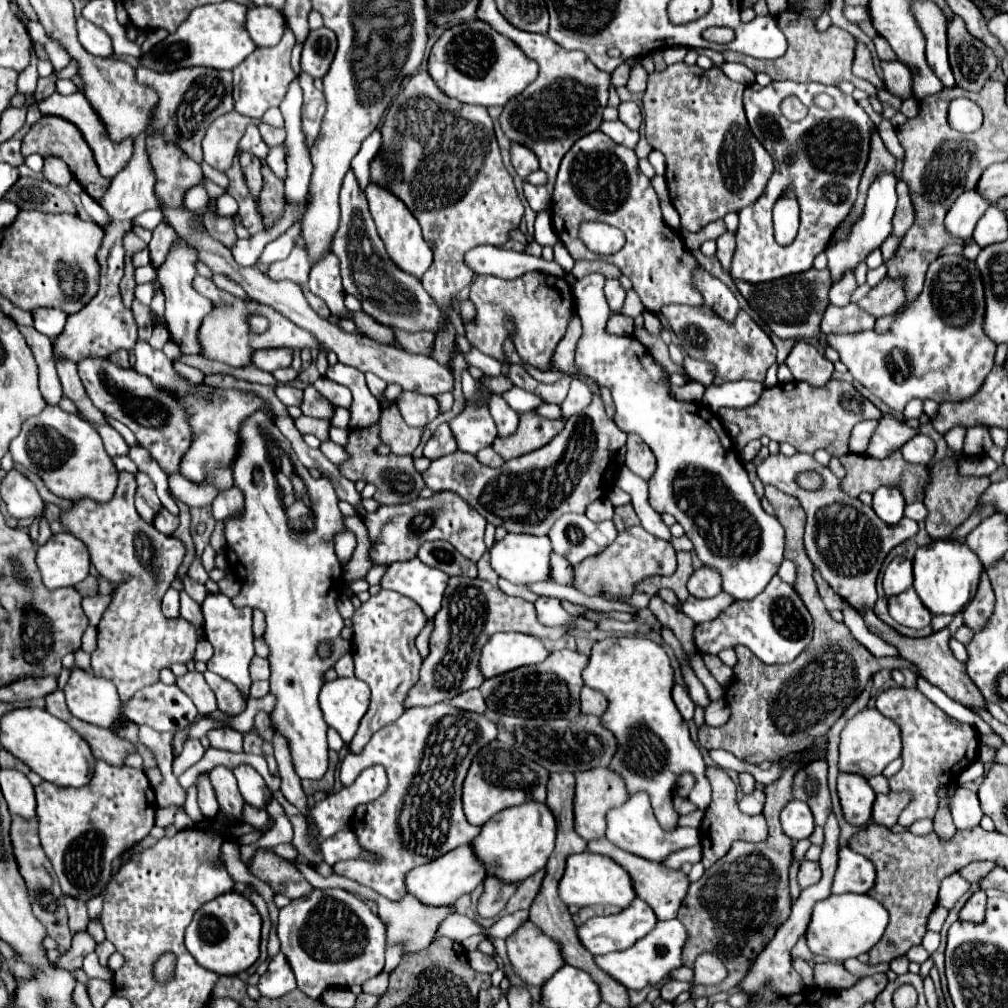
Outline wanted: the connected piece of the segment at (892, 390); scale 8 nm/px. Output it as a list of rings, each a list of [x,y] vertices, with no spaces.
[[[942,255],[930,263],[920,297],[900,315],[884,335],[864,331],[856,335],[828,335],[828,343],[838,351],[840,361],[852,377],[880,397],[894,411],[902,411],[910,399],[932,399],[936,403],[972,397],[994,365],[996,345],[982,331],[984,287],[976,265],[962,255]]]

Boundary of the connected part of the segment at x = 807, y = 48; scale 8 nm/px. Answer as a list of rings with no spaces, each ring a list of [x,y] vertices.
[[[784,11],[778,15],[778,27],[784,31],[784,35],[788,37],[788,51],[786,55],[782,55],[780,59],[774,61],[760,61],[760,69],[756,71],[764,71],[768,73],[774,81],[782,81],[782,79],[792,79],[798,83],[810,83],[810,81],[820,81],[824,85],[836,85],[838,81],[846,79],[852,81],[858,89],[864,89],[870,97],[876,95],[876,89],[864,81],[858,79],[852,73],[852,63],[854,63],[854,51],[856,51],[856,41],[854,37],[840,29],[840,27],[828,27],[828,31],[818,33],[814,29],[814,19],[808,17],[808,33],[806,33],[806,15],[796,15],[794,11]]]

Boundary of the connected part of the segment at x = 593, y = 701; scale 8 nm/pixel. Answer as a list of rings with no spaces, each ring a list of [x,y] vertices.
[[[582,687],[582,693],[580,693],[580,711],[584,715],[602,715],[606,711],[606,697],[590,687]]]

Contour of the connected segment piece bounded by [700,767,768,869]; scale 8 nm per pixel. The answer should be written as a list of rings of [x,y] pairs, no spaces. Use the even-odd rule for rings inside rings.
[[[708,767],[708,773],[706,775],[708,775],[710,785],[712,785],[712,803],[706,809],[706,815],[702,819],[700,845],[702,845],[702,863],[708,869],[720,857],[726,855],[726,851],[732,845],[732,841],[736,841],[736,839],[750,841],[750,843],[764,841],[768,837],[768,827],[766,827],[764,815],[744,815],[738,809],[738,803],[736,803],[736,785],[734,785],[734,781],[728,777],[728,773],[724,769]]]

